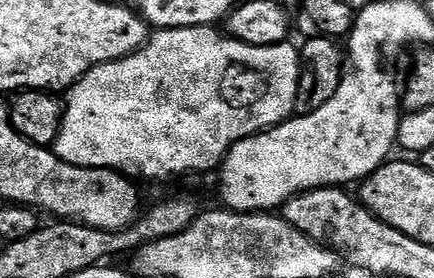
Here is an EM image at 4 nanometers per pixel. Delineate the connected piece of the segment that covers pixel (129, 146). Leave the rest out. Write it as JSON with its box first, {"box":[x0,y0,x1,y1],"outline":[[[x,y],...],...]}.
{"box":[53,26,300,178],"outline":[[[193,26],[192,28],[172,28],[171,30],[155,29],[146,43],[136,52],[124,56],[120,60],[101,62],[71,86],[64,98],[62,111],[62,127],[53,144],[53,151],[58,157],[73,166],[90,166],[93,170],[116,170],[127,176],[139,174],[142,178],[174,178],[177,174],[190,174],[193,170],[210,170],[219,165],[227,152],[240,140],[250,138],[270,130],[281,122],[287,121],[295,113],[294,101],[298,87],[298,67],[300,50],[297,45],[290,46],[289,41],[275,46],[253,46],[227,36],[214,26]]]}

